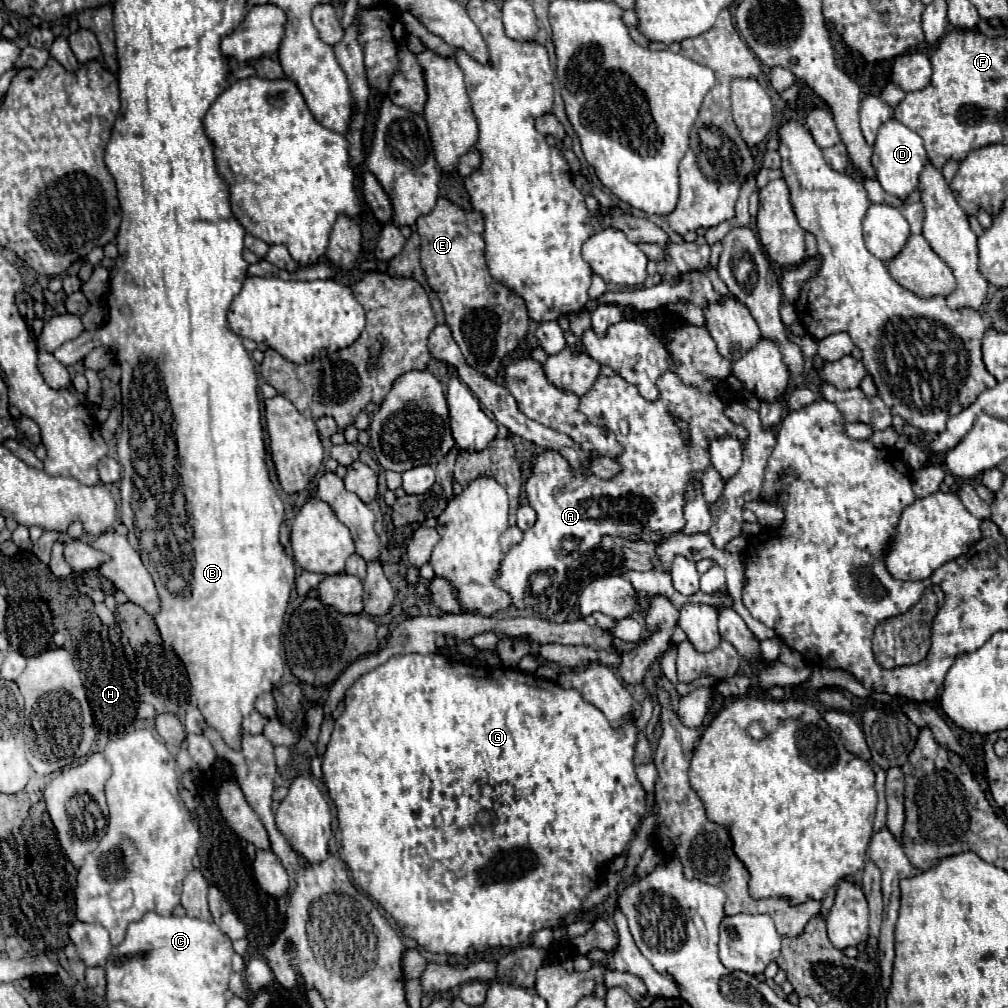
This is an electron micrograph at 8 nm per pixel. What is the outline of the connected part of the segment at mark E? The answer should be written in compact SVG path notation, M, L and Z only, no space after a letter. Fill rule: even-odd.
M440 197L432 213L416 221L422 239L422 269L428 285L440 297L446 313L446 323L452 329L454 341L462 349L466 361L482 375L500 381L502 359L514 351L518 341L528 331L528 309L522 297L518 297L506 285L494 281L484 261L484 219L476 211L466 211L454 205L450 199Z

